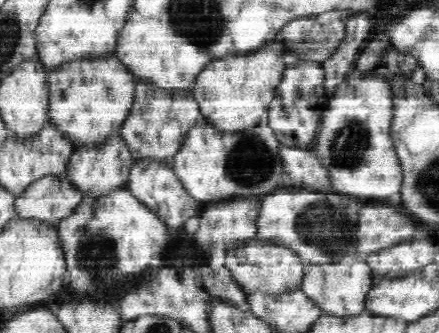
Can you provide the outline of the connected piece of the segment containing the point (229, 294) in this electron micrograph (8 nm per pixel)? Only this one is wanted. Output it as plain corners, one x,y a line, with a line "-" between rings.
210,264
198,266
202,285
209,294
216,294
231,301
240,302
241,306
249,309
245,299
245,291
241,289
238,281
233,277
232,271
226,266
211,267

